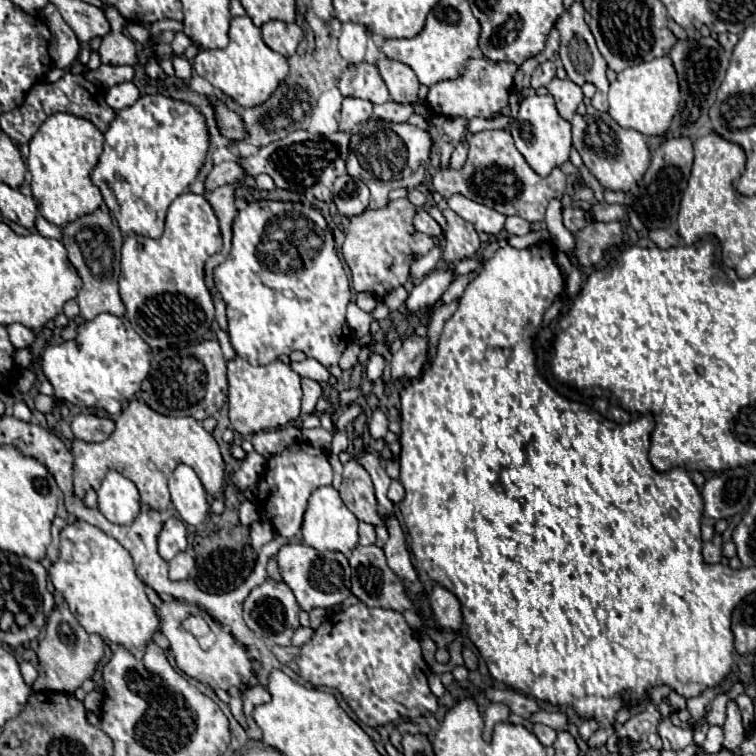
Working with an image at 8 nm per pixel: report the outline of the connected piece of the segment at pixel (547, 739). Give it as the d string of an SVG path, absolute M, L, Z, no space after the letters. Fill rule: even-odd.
M533 724L533 732L537 736L537 740L543 744L543 746L551 746L557 738L557 732L545 724Z

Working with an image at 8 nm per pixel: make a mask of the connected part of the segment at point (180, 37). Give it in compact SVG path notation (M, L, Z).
M177 32L177 34L175 34L175 40L171 42L173 54L175 54L175 56L183 56L185 50L187 50L187 46L191 46L191 40L189 40L183 32Z

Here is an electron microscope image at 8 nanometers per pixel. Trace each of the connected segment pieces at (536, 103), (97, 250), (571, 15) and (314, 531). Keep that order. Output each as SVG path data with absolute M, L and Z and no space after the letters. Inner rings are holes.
M551 94L545 96L531 96L525 98L523 104L519 106L519 116L509 124L509 132L515 140L517 150L523 154L527 164L539 174L539 176L549 176L553 168L563 166L569 160L571 152L571 124L565 122L557 108L555 100Z
M99 208L93 214L81 216L75 222L63 228L63 246L69 252L71 264L77 268L83 288L77 294L77 304L81 308L81 316L85 320L93 320L101 312L109 312L113 316L125 316L125 304L119 296L119 262L121 262L121 244L123 236L119 228L113 224L111 216Z
M575 2L555 24L555 28L559 30L561 34L561 48L559 48L559 56L561 56L561 62L567 70L567 76L569 80L573 80L577 86L583 86L585 82L591 82L595 84L597 88L597 94L593 96L593 106L599 110L599 112L609 112L609 104L607 104L607 90L609 90L609 82L607 82L607 76L605 76L605 70L607 70L607 62L603 60L603 56L599 54L597 46L595 46L595 38L589 30L589 26L585 24L583 20L583 6L579 2Z
M323 486L317 488L311 498L309 498L309 506L305 510L305 518L303 518L303 540L307 546L313 546L319 552L343 552L349 554L357 544L359 544L359 534L357 534L357 526L359 520L355 518L355 514L343 504L343 500L339 498L339 492L333 486Z

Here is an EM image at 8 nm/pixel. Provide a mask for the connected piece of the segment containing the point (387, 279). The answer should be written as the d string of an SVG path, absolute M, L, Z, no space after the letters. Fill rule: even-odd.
M399 198L387 208L367 208L363 214L351 218L341 254L351 268L355 292L371 292L377 298L383 298L389 290L403 286L411 276L411 264L435 246L431 236L415 228L415 212L417 208L407 198Z

